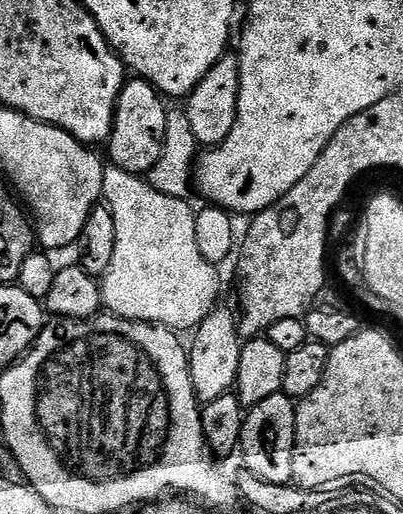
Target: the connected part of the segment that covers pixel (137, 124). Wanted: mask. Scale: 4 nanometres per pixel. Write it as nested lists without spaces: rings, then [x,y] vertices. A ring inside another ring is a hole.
[[[132,78],[125,81],[116,102],[116,114],[111,136],[106,143],[110,156],[109,163],[124,171],[135,174],[148,174],[159,160],[165,138],[168,108],[155,86],[144,79]]]

